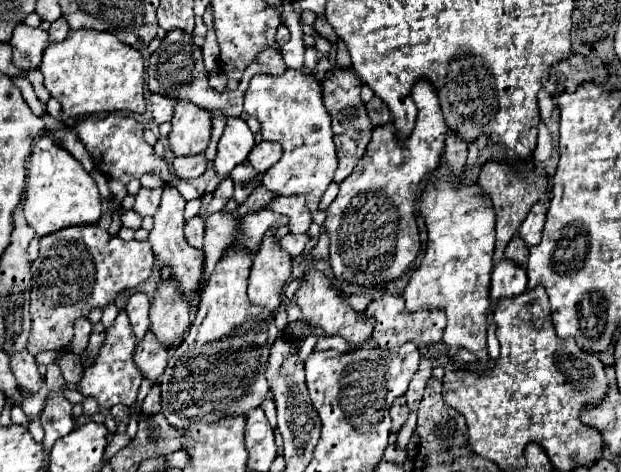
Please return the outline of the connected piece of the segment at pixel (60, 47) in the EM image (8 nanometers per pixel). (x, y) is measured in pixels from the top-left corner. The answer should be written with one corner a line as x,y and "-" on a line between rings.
71,30
63,42
51,42
43,54
41,72
45,76
45,88
61,102
65,114
91,114
91,112
145,112
143,98
143,56
139,50
119,42
109,32
99,30

